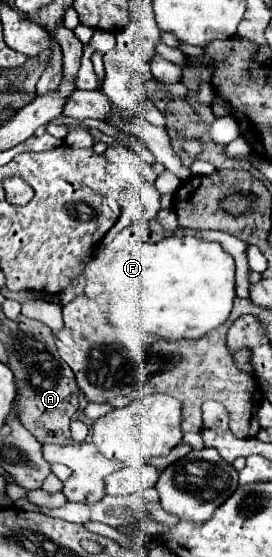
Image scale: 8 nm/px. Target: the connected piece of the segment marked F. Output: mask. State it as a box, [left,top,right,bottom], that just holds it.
[60,237,235,342]

